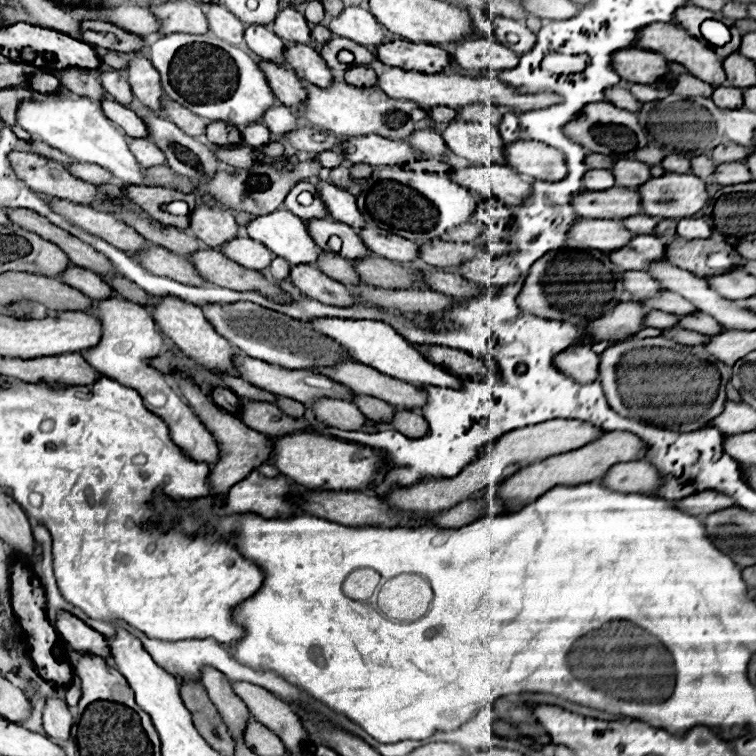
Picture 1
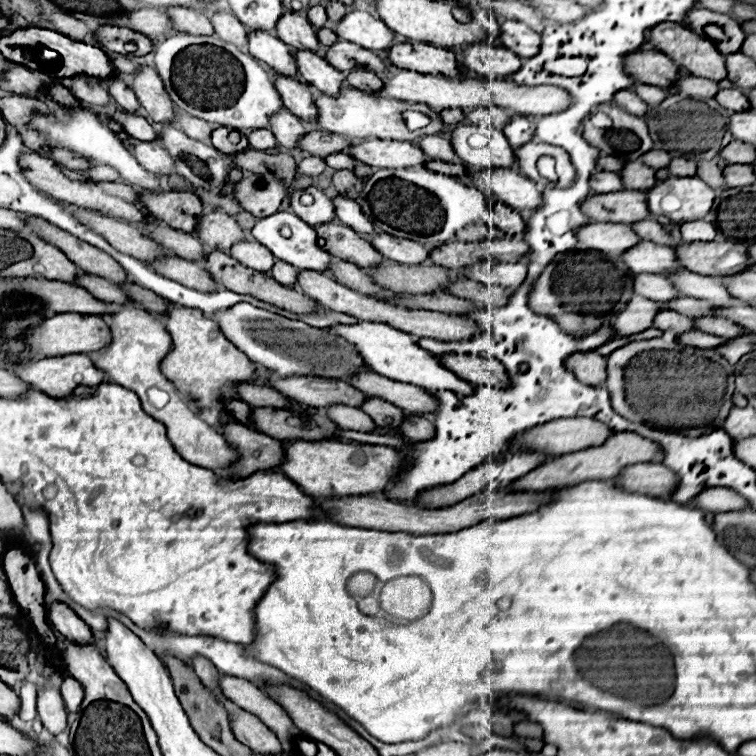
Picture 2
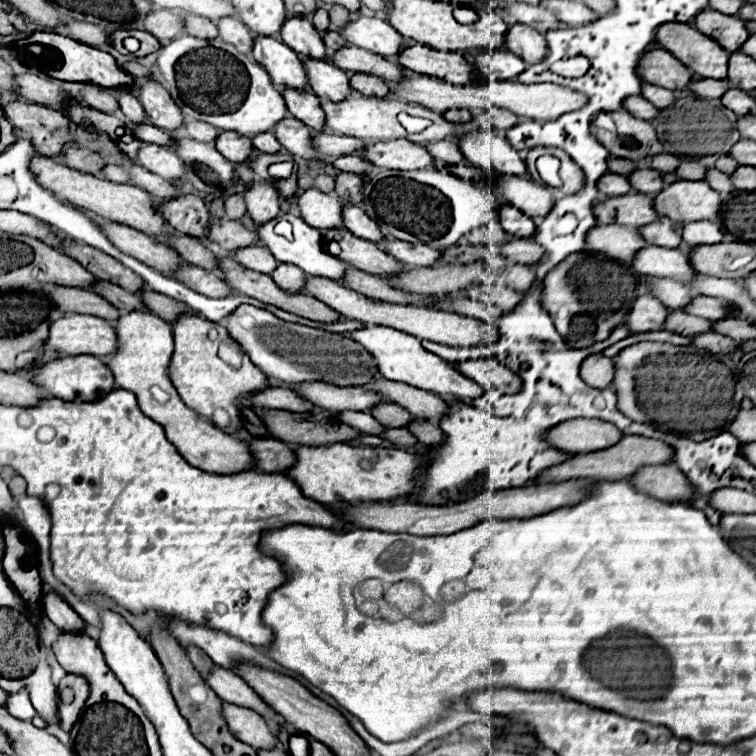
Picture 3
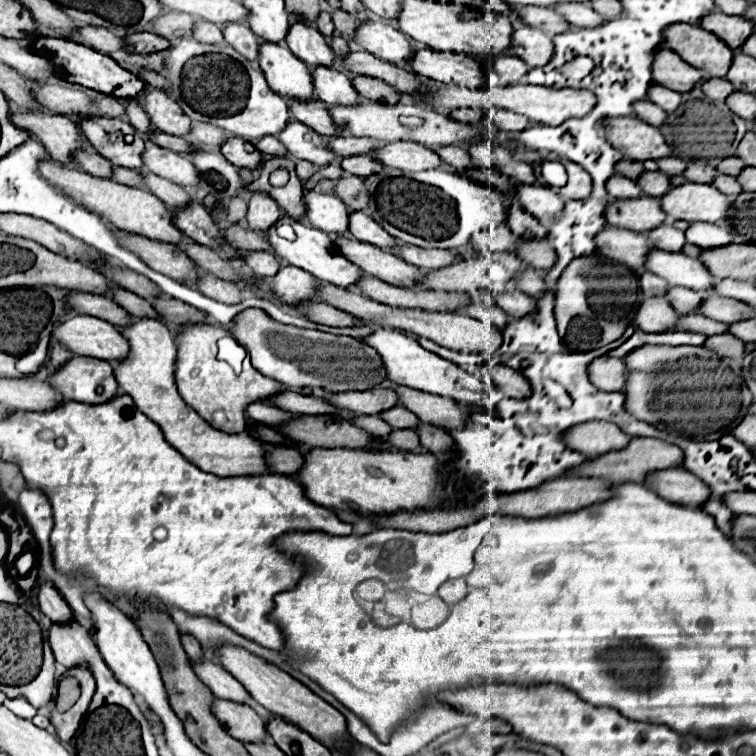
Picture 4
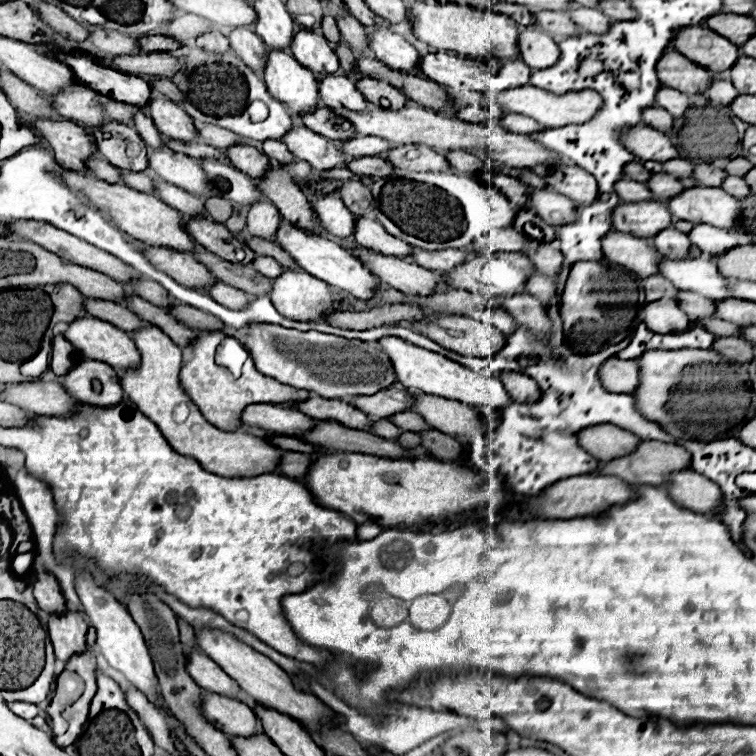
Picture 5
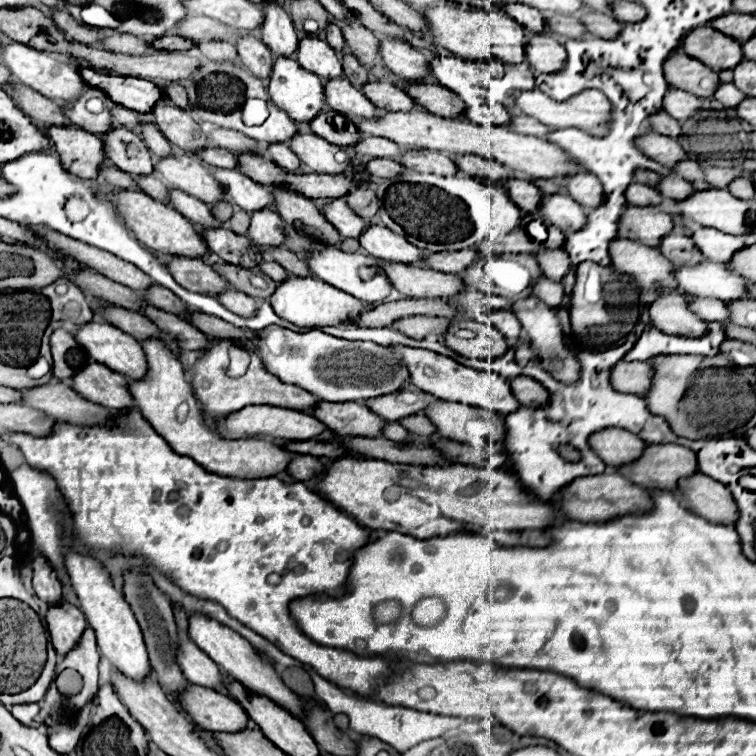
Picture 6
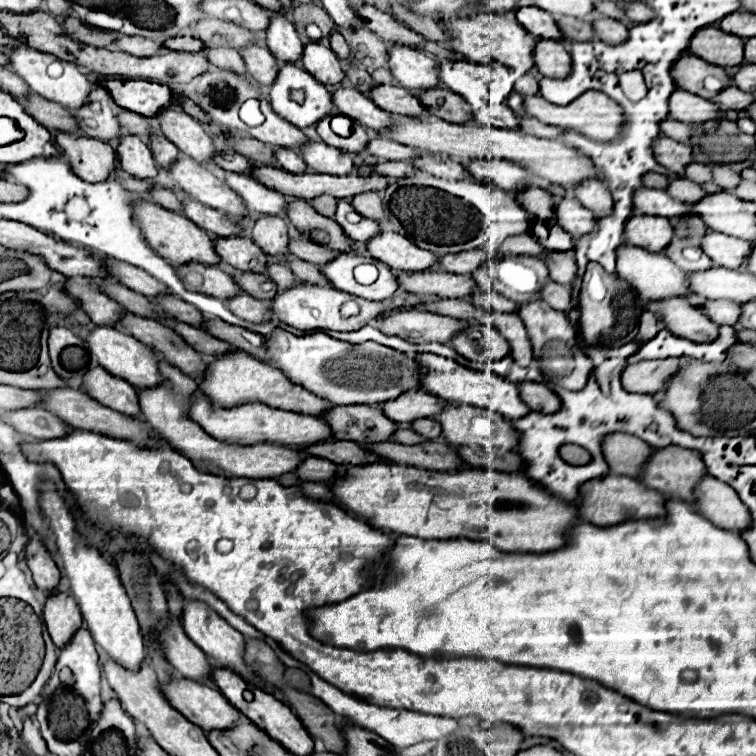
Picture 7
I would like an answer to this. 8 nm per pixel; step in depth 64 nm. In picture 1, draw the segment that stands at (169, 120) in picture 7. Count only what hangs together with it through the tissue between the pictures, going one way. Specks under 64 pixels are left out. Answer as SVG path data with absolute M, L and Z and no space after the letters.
M134 52L132 58L128 60L128 82L132 86L134 96L144 104L150 106L150 110L158 112L160 110L160 98L162 98L162 88L160 88L160 76L150 64L150 60L142 52Z

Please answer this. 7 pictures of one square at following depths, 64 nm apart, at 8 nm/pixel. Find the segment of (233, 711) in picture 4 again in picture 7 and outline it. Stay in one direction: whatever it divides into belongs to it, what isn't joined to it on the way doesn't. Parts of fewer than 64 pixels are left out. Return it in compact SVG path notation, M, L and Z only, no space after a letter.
M178 678L162 684L168 702L204 732L232 728L242 714L218 692L204 684Z

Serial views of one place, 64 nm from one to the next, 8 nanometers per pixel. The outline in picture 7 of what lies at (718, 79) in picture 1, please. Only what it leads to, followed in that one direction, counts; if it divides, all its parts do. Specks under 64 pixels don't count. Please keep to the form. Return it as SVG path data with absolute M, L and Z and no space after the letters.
M708 26L698 30L688 44L688 52L716 66L738 66L744 60L744 40L734 34L722 34L722 30Z

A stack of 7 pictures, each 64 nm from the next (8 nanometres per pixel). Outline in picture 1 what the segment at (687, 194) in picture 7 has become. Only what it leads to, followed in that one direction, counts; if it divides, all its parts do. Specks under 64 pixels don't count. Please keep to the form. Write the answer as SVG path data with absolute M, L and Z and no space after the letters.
M616 160L610 168L614 174L616 186L622 188L638 188L642 182L650 180L650 168L638 160Z

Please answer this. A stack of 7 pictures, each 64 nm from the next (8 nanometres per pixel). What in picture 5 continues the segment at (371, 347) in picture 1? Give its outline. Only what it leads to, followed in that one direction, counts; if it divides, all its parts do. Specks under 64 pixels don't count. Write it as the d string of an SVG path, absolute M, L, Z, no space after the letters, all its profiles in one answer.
M384 336L384 338L378 340L378 344L390 356L392 368L396 372L396 380L400 384L404 384L406 388L414 388L414 390L420 390L420 392L426 392L426 394L432 394L432 396L458 400L458 402L468 404L468 406L486 406L486 404L494 406L496 404L496 408L502 408L510 400L502 382L496 376L476 374L476 372L460 366L458 362L452 362L452 360L448 360L448 358L436 354L436 352L414 346L414 344L402 340L398 336Z

